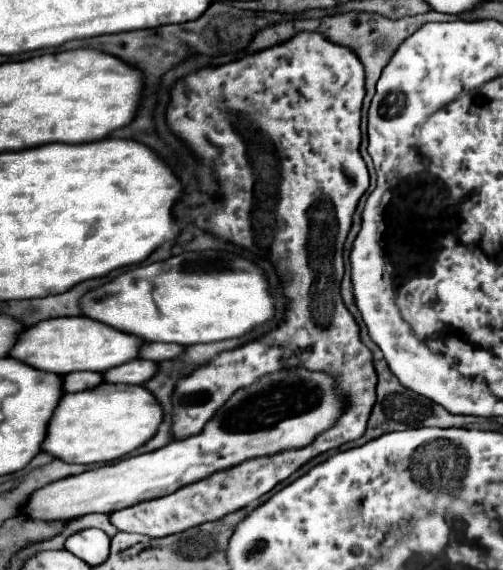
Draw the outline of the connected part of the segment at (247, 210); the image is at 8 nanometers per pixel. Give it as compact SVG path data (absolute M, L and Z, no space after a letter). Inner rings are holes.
M301 31L291 41L273 49L247 55L239 61L215 69L207 67L195 75L187 75L173 87L171 105L167 109L169 127L195 151L197 157L213 165L223 189L219 203L207 203L201 207L197 223L225 241L229 239L235 245L245 249L259 249L259 255L267 255L281 277L285 295L291 301L285 319L275 331L239 349L217 355L209 365L205 365L205 369L197 369L197 373L191 373L177 385L173 393L173 437L181 439L199 433L205 421L213 417L213 413L231 397L231 393L245 385L253 385L257 377L265 373L289 365L305 365L307 369L333 373L339 379L339 391L347 397L349 407L331 429L321 433L311 445L303 449L285 451L275 457L253 459L245 465L239 465L237 469L227 469L225 473L217 473L215 477L187 485L167 497L143 501L135 507L111 513L111 523L119 531L167 537L207 521L217 521L227 513L237 511L269 493L277 483L285 481L315 455L339 447L347 441L355 441L365 433L369 413L375 405L377 375L371 351L361 343L357 333L359 327L343 305L339 293L339 281L343 277L343 243L351 229L357 203L369 187L369 171L367 165L363 165L363 157L359 153L361 101L365 97L363 81L363 65L351 49L329 43L319 33Z

